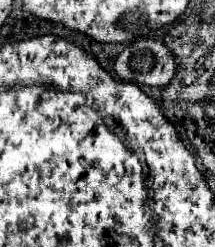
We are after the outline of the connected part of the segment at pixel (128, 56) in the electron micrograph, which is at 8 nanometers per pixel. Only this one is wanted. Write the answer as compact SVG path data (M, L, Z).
M158 39L134 41L114 63L114 71L120 79L146 87L166 87L174 79L176 67L174 55Z

